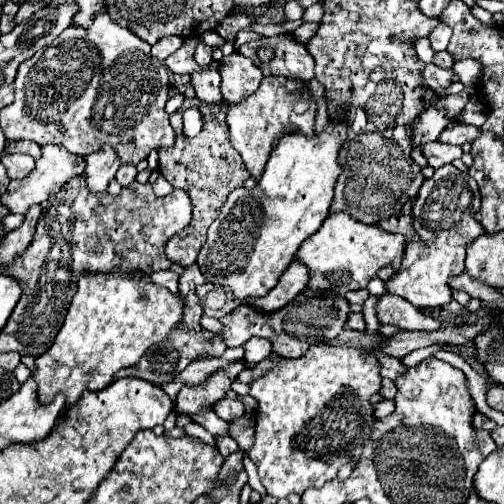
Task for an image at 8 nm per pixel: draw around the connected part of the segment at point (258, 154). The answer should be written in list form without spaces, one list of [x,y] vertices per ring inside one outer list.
[[[264,77],[260,87],[240,103],[228,103],[226,123],[230,129],[230,143],[240,153],[246,169],[252,177],[260,179],[264,165],[280,141],[282,133],[314,135],[316,99],[306,89],[304,81],[292,81],[284,77]]]

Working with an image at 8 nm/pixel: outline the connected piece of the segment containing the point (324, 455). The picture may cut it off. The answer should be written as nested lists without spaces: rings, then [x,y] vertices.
[[[312,345],[302,357],[278,363],[266,375],[250,383],[248,393],[258,401],[258,415],[254,423],[256,439],[248,455],[256,463],[268,495],[276,495],[278,499],[292,493],[302,495],[308,487],[320,487],[334,479],[342,465],[360,459],[362,443],[368,441],[372,433],[370,425],[374,423],[370,397],[378,393],[380,381],[380,365],[374,355],[366,355],[366,349]]]

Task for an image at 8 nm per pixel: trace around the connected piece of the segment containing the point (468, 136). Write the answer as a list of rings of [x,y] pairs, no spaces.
[[[456,123],[452,127],[446,127],[436,141],[438,143],[448,143],[448,145],[464,145],[466,141],[472,141],[472,137],[476,137],[476,135],[480,135],[478,127]]]

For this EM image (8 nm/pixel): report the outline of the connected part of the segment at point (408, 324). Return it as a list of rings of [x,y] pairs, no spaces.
[[[392,295],[380,297],[376,313],[380,323],[390,323],[404,331],[438,331],[442,327],[442,323],[436,321],[434,317],[424,315],[420,309],[412,309],[408,301]]]

